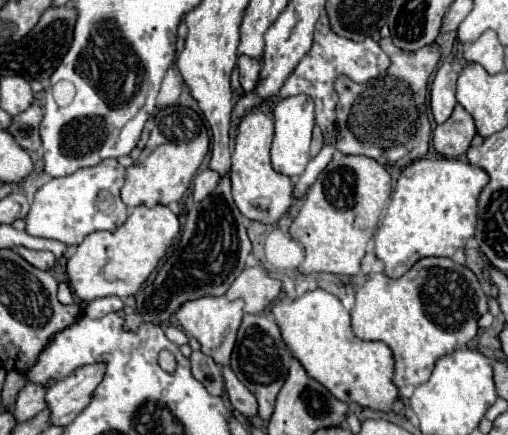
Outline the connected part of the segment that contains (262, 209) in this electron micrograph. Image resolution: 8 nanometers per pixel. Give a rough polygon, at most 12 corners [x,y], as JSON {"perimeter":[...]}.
{"perimeter":[[273,120],[239,124],[231,182],[241,214],[275,224],[293,206],[293,182],[269,160]]}

